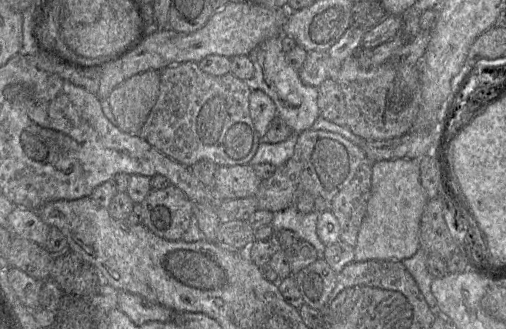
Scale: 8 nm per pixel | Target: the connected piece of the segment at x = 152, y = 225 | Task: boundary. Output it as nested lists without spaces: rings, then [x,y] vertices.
[[[173,184],[164,189],[151,189],[141,202],[141,224],[155,235],[181,240],[190,225],[193,203]]]

